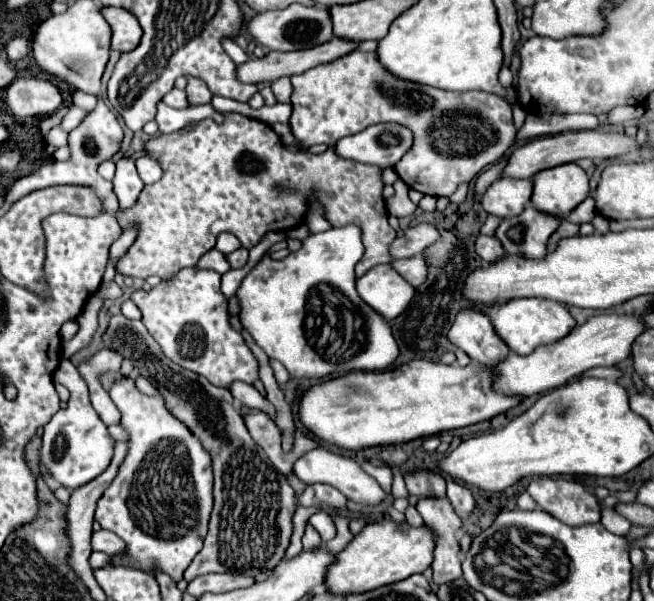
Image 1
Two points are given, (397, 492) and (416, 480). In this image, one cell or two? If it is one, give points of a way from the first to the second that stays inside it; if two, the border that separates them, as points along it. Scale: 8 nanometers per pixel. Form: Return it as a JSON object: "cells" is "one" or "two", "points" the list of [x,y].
{"cells":"two","points":[[403,474],[403,479],[405,479],[404,481],[407,485],[407,491],[409,491],[410,494]]}

